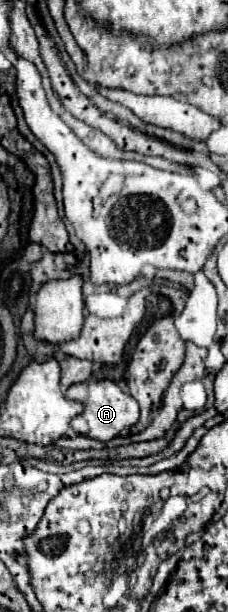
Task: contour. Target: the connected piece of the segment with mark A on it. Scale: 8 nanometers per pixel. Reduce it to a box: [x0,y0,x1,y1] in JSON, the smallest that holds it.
[65,380,139,442]

